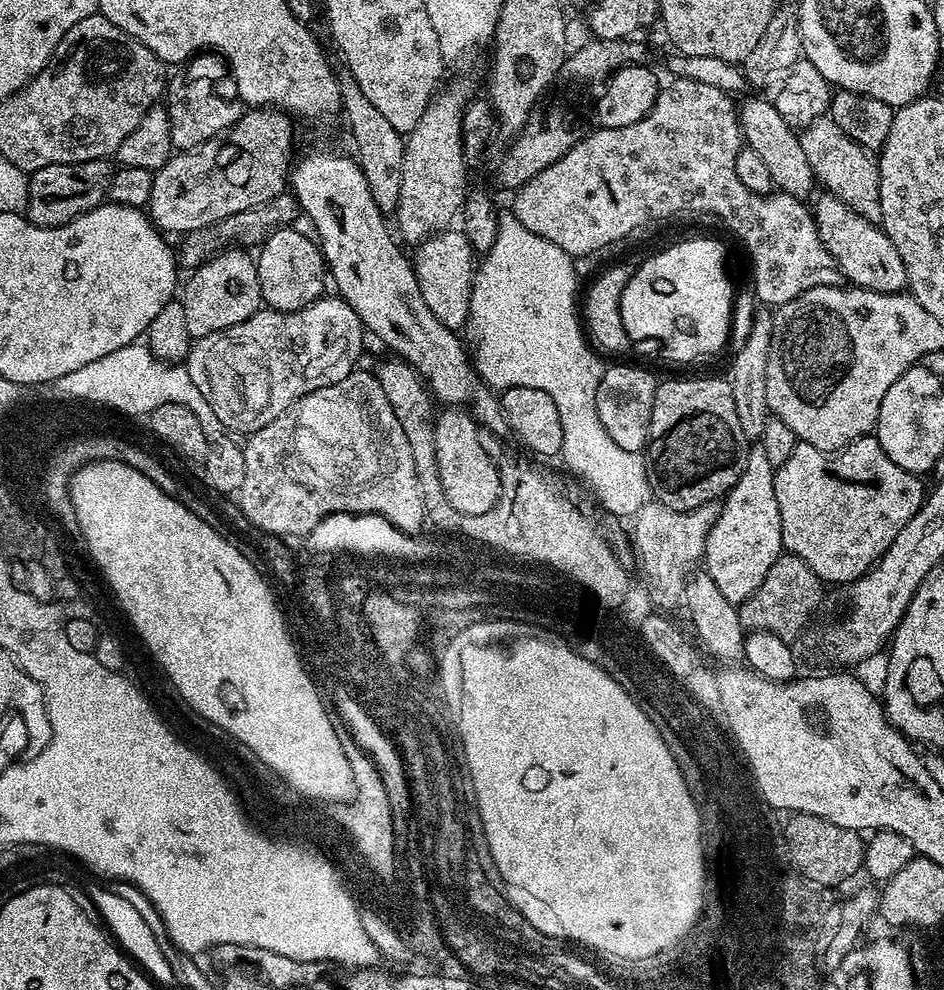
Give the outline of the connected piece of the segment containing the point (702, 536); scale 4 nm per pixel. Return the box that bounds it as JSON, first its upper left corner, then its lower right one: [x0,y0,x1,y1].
[630,502,720,606]

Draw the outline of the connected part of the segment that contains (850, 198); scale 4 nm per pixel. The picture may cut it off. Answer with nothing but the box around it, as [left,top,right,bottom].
[799,118,880,222]

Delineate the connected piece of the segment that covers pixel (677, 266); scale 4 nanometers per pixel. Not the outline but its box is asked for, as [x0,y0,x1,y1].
[620,240,732,360]

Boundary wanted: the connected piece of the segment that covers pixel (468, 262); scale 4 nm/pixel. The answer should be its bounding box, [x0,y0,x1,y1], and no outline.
[414,230,474,333]

